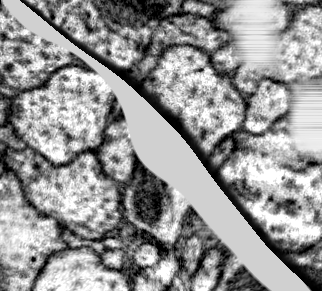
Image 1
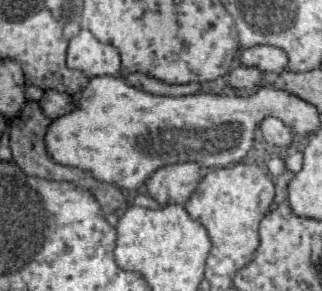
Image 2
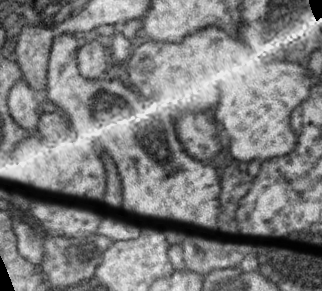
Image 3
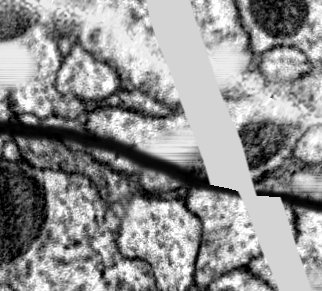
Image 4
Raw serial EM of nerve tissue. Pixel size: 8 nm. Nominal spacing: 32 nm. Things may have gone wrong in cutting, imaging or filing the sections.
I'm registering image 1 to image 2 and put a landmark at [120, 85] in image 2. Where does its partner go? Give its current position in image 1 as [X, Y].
[229, 126]

